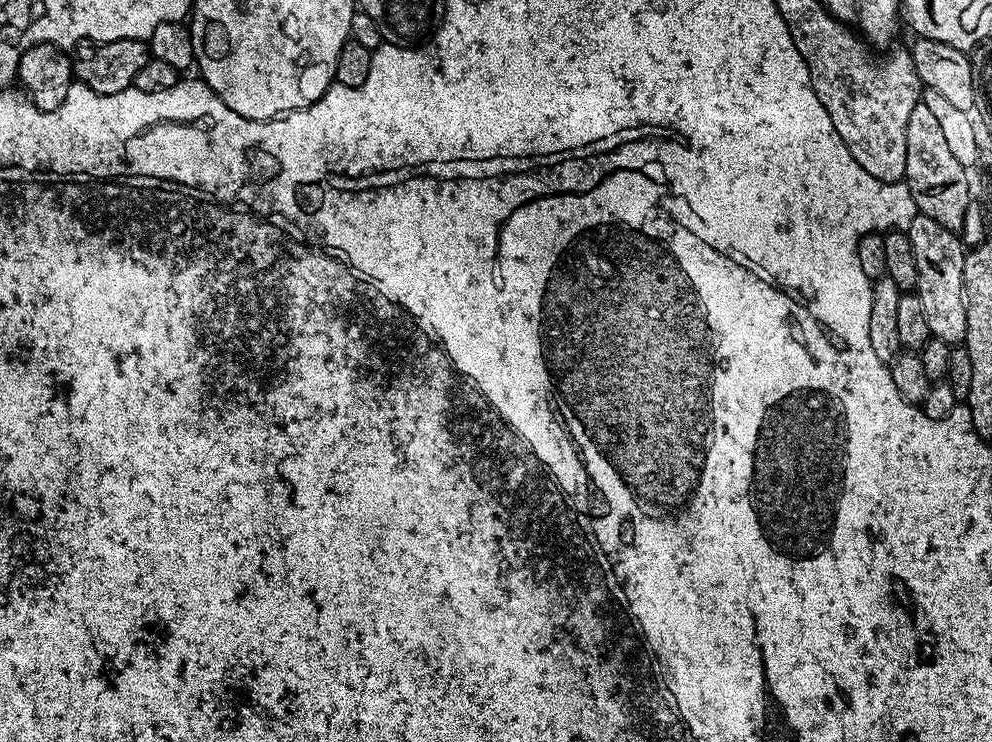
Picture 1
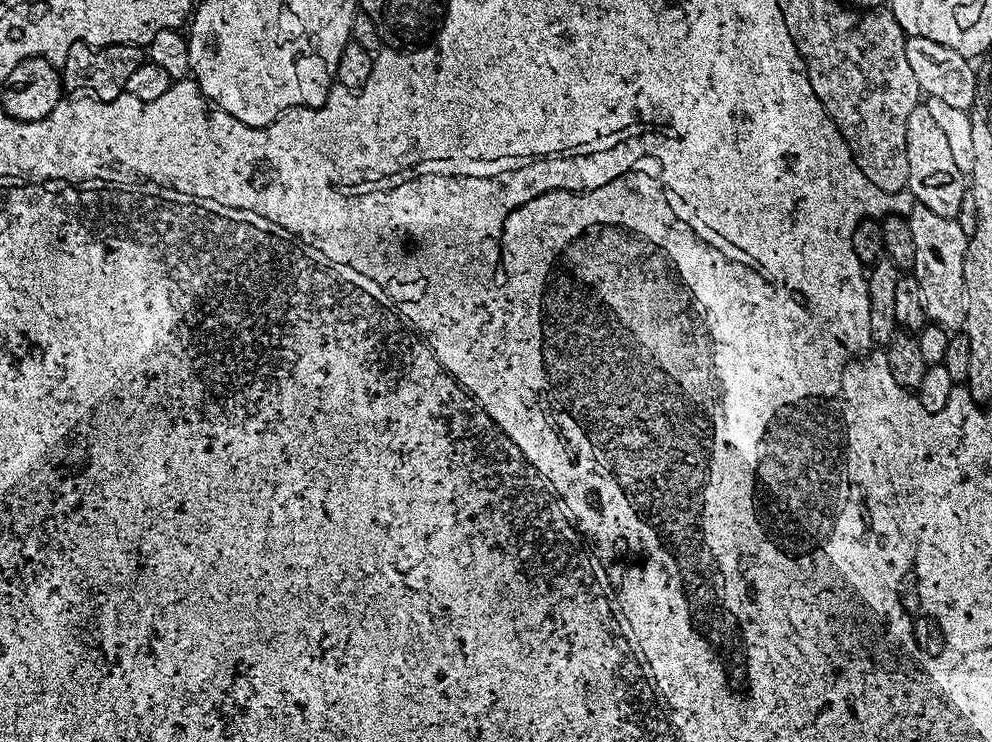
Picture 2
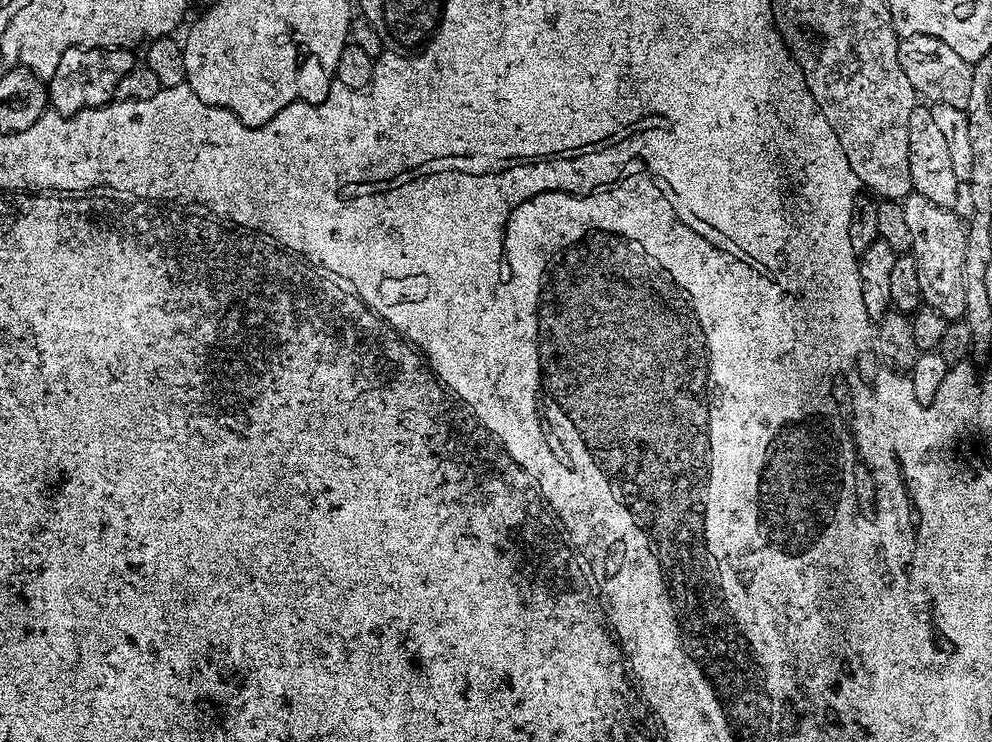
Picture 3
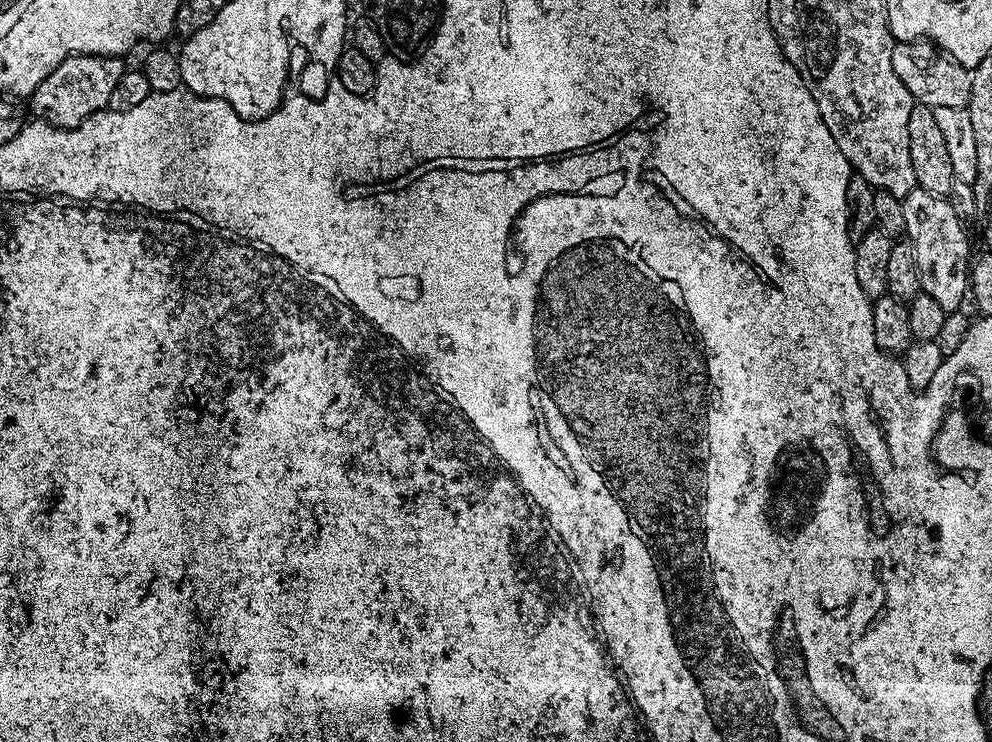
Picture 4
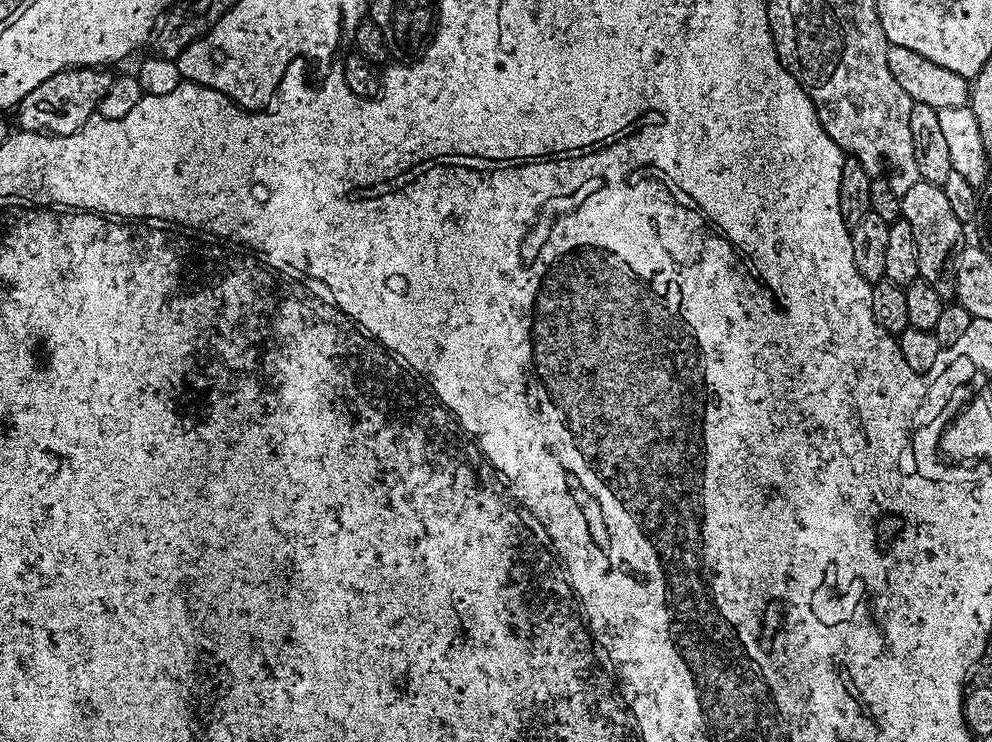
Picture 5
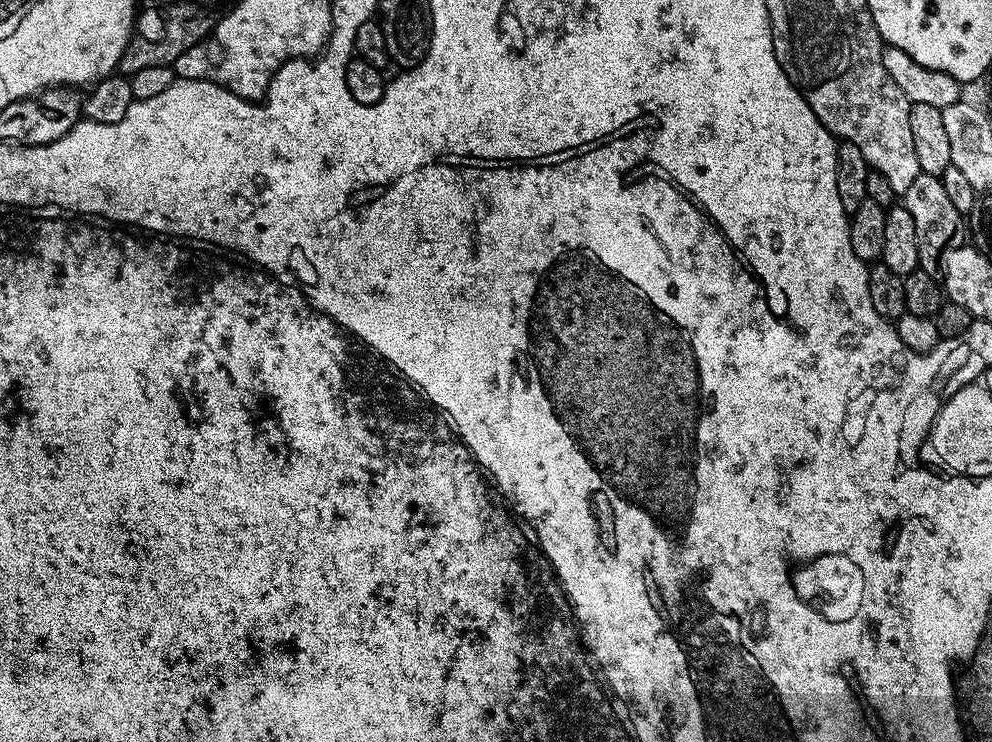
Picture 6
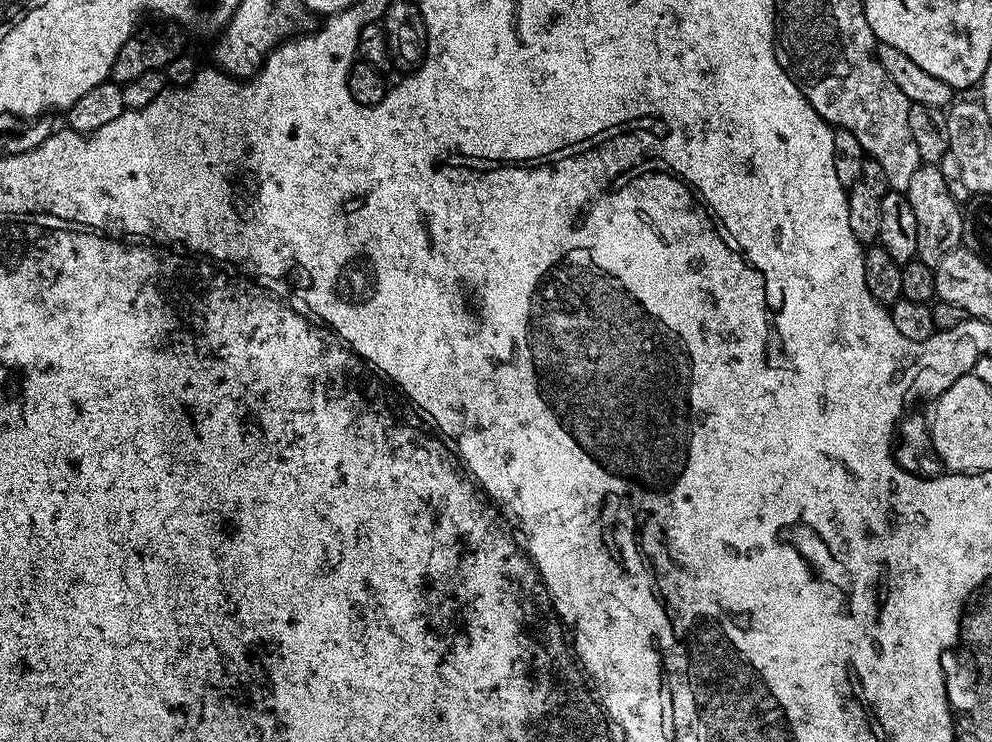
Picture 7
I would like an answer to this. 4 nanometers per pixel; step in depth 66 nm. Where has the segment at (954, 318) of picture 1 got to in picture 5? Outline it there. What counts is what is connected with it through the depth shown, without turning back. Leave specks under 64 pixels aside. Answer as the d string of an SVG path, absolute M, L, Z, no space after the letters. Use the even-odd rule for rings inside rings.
M920 179L900 197L900 214L906 222L910 222L910 230L914 230L914 238L918 241L920 279L930 282L930 286L934 286L934 290L938 290L938 294L946 302L951 301L956 295L956 281L950 265L962 247L960 239L966 228L952 211L943 187Z

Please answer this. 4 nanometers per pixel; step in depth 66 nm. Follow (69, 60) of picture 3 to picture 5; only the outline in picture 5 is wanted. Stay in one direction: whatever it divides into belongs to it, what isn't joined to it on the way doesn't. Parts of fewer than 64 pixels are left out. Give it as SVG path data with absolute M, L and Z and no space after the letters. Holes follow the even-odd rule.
M103 67L98 68L63 68L58 74L46 78L26 98L22 98L18 105L20 112L19 131L47 132L54 136L74 134L91 116L97 115L102 94L110 90L110 82L114 78L111 71Z

